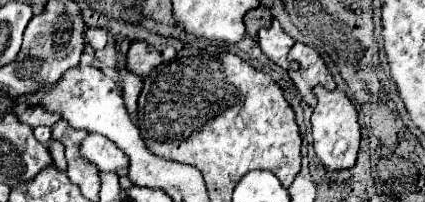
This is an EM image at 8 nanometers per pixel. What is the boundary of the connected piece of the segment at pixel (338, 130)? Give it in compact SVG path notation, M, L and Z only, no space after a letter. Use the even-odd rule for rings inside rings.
M314 87L314 95L318 99L318 105L314 107L310 123L312 123L312 139L314 139L312 145L314 145L318 159L322 161L326 171L354 167L358 145L360 145L360 125L358 125L356 107L338 89L326 91L324 87Z

